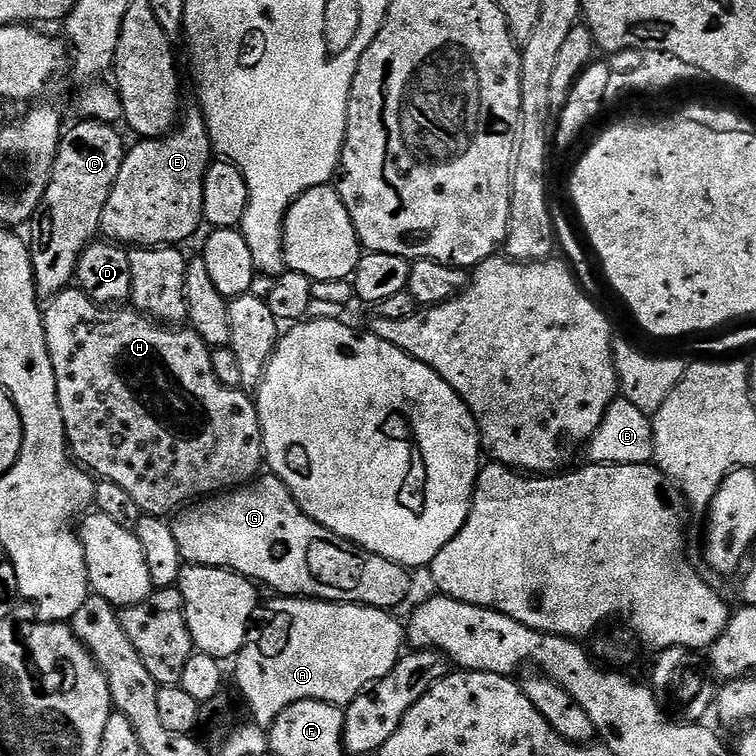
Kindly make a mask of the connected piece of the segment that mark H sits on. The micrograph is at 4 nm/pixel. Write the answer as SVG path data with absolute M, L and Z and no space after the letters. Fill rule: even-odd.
M69 286L62 289L59 294L51 297L47 301L46 307L43 309L44 313L44 333L46 334L46 346L50 350L50 362L54 366L54 378L56 379L56 385L58 386L58 402L62 406L62 422L66 426L66 438L68 439L68 447L71 455L75 457L77 461L89 473L95 474L100 480L109 480L115 482L118 486L122 486L122 490L127 490L129 494L134 498L134 502L138 502L141 513L145 516L159 516L161 518L168 518L173 515L177 510L183 509L185 506L201 499L217 494L223 494L232 491L233 488L242 488L246 484L252 483L261 475L262 465L265 463L264 459L264 439L262 438L262 430L260 429L260 415L256 413L255 399L247 391L240 388L228 388L218 378L218 374L214 374L214 362L212 361L212 349L209 348L208 343L203 340L200 335L194 331L189 330L187 327L172 327L165 326L152 319L151 316L144 315L143 312L136 311L132 306L105 306L102 304L95 304L91 298L89 298L85 292L81 292L79 287Z

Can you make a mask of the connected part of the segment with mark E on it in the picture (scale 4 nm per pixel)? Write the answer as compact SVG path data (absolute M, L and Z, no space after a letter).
M199 110L193 112L185 111L182 119L177 123L176 127L166 136L159 138L144 138L127 149L122 162L122 170L118 170L118 182L114 182L114 190L110 194L110 198L106 198L106 210L102 210L102 222L100 223L100 232L103 239L121 246L139 246L142 248L159 248L161 246L180 246L183 240L188 240L195 234L204 224L204 211L202 210L202 186L206 182L206 170L212 165L214 159L214 136L209 132L206 122L204 121L204 113Z

